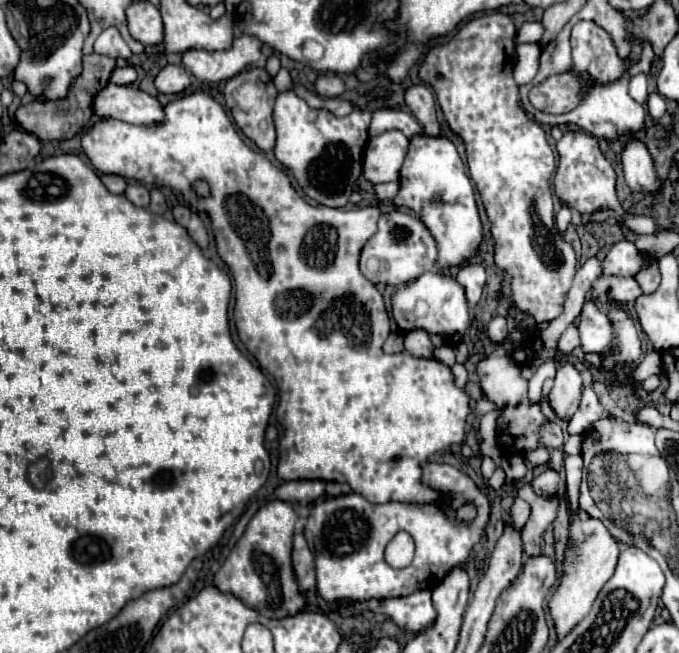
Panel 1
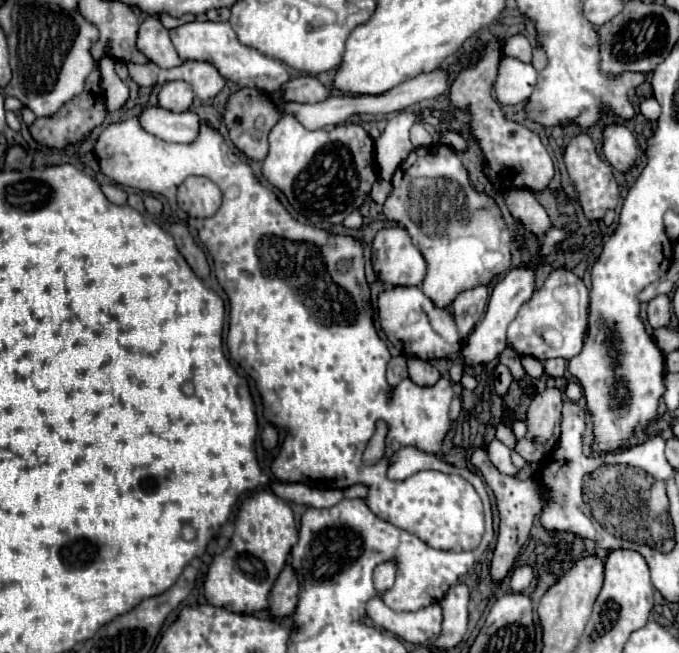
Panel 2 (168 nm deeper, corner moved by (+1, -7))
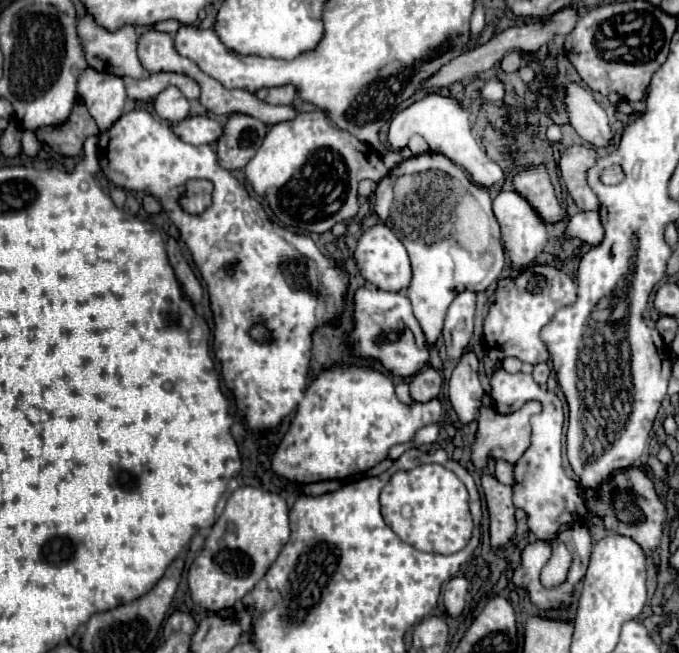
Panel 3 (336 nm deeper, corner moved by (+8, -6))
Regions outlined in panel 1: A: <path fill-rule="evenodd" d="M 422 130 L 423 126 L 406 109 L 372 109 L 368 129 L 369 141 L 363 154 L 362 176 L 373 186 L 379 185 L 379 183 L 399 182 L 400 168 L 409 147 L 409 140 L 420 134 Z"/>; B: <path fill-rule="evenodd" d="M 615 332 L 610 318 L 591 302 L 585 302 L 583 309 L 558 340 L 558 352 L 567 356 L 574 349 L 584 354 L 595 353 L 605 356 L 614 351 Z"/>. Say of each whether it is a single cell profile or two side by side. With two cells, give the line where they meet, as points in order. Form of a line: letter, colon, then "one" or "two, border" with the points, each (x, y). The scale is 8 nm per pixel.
A: two, border (369, 138), (386, 130), (396, 129), (409, 139)
B: two, border (580, 313), (578, 323), (580, 349)

